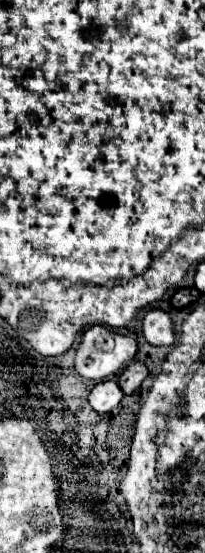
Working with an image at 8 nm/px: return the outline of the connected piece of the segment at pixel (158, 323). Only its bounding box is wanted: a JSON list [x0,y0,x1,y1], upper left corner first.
[142,308,176,346]

